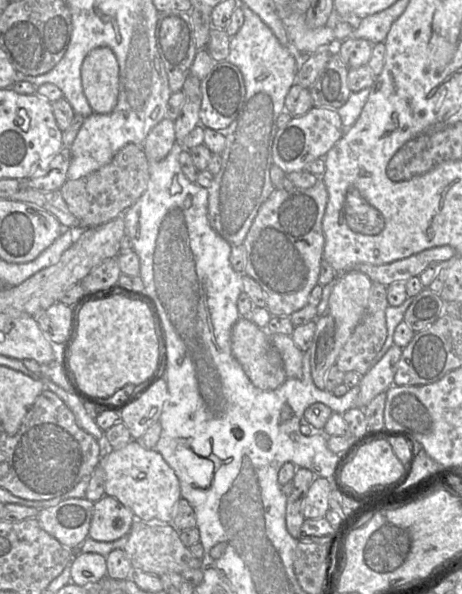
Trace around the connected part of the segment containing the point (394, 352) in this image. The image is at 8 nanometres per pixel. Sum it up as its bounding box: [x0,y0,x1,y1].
[353,345,403,409]

